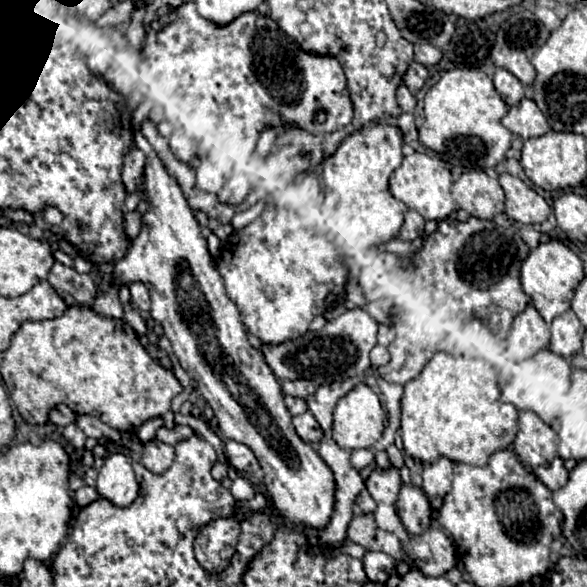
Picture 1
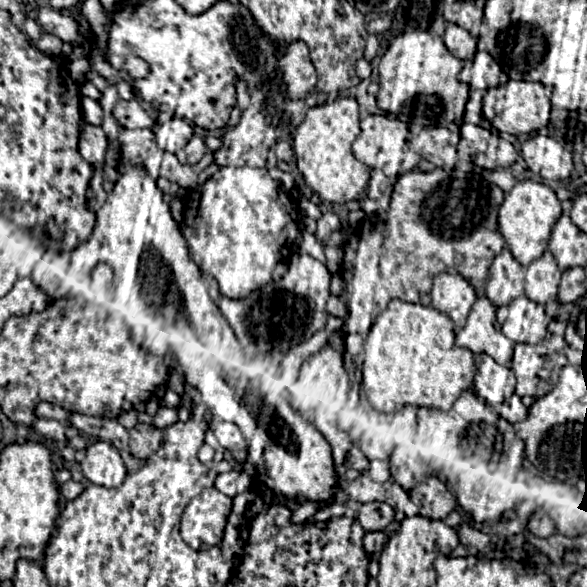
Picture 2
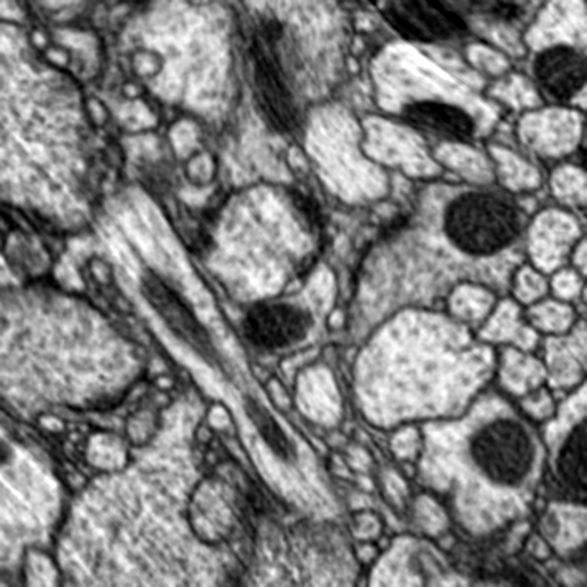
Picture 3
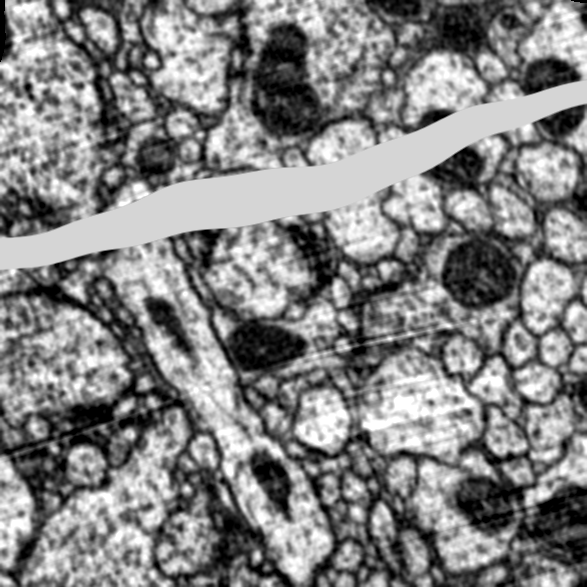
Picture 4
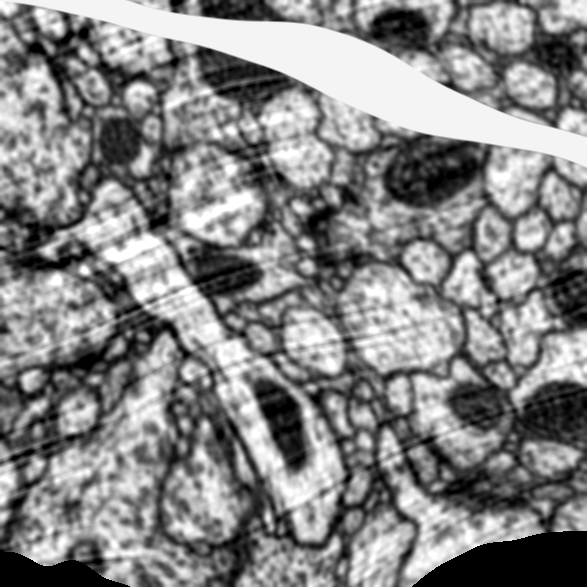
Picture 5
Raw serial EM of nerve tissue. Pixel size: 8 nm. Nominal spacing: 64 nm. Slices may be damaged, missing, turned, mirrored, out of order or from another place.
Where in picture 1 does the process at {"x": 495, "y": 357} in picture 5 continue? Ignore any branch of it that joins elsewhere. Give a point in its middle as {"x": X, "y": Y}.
{"x": 537, "y": 445}

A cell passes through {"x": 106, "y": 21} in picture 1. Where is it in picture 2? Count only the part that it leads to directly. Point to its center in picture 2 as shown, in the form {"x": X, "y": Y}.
{"x": 62, "y": 1}

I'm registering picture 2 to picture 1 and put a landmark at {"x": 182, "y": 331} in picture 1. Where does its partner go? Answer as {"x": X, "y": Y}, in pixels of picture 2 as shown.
{"x": 145, "y": 309}

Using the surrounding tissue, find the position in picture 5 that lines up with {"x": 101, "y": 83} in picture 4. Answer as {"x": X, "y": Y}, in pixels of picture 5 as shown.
{"x": 54, "y": 73}

